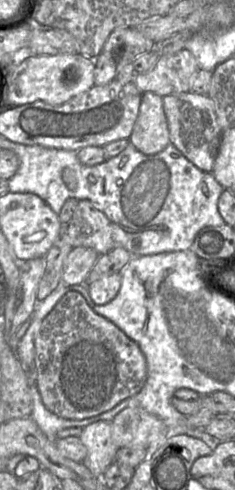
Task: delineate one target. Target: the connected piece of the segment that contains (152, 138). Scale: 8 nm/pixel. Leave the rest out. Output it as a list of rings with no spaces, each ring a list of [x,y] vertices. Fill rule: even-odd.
[[[153,92],[142,94],[139,114],[129,140],[146,155],[157,154],[171,143],[163,97]]]

